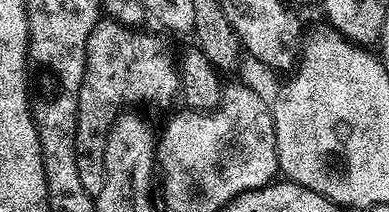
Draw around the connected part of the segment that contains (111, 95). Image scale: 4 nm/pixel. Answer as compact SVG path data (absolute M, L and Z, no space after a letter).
M101 20L88 34L86 64L82 88L78 92L74 164L78 164L78 180L93 196L102 192L104 183L104 153L108 133L130 102L168 102L177 97L180 71L168 50L152 34L139 34L139 29L120 22Z

